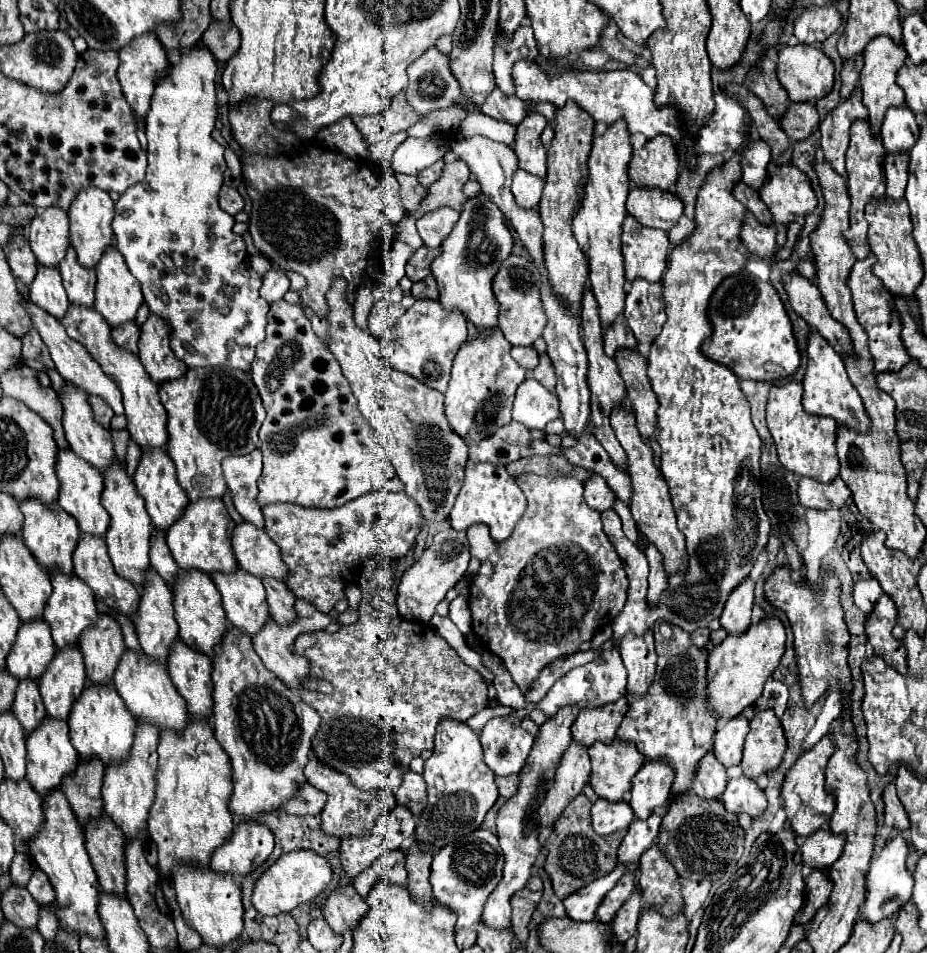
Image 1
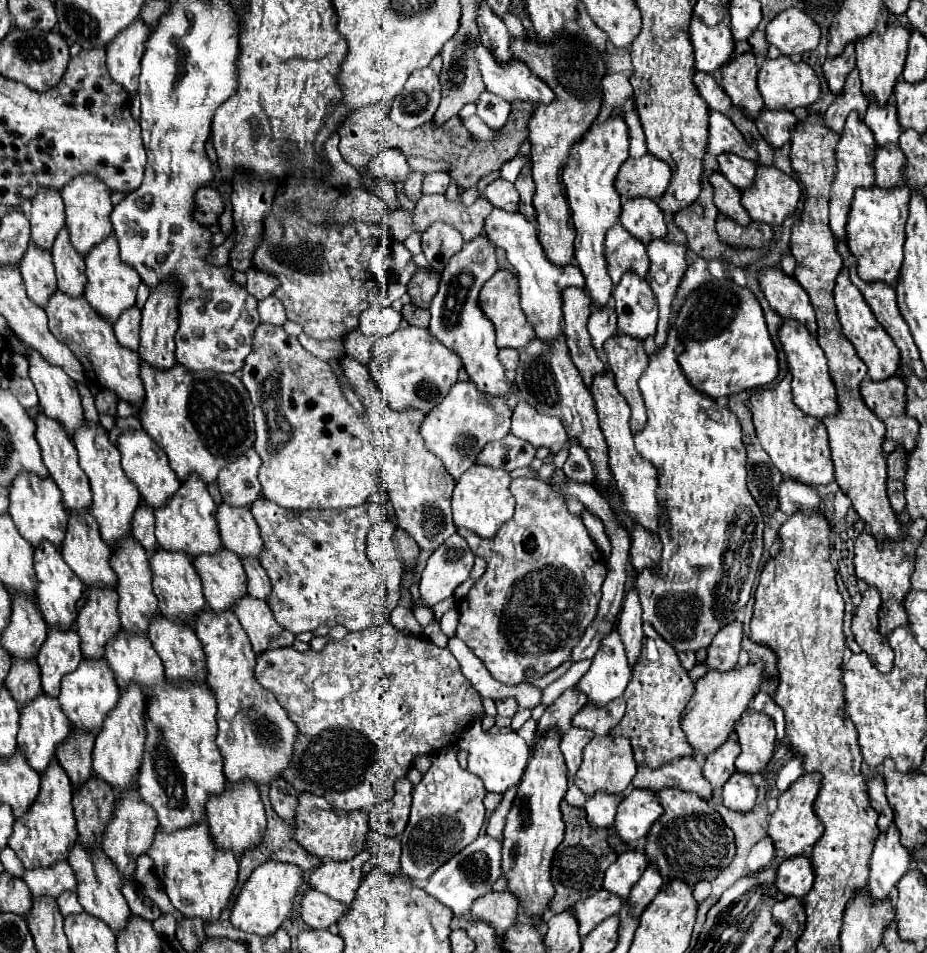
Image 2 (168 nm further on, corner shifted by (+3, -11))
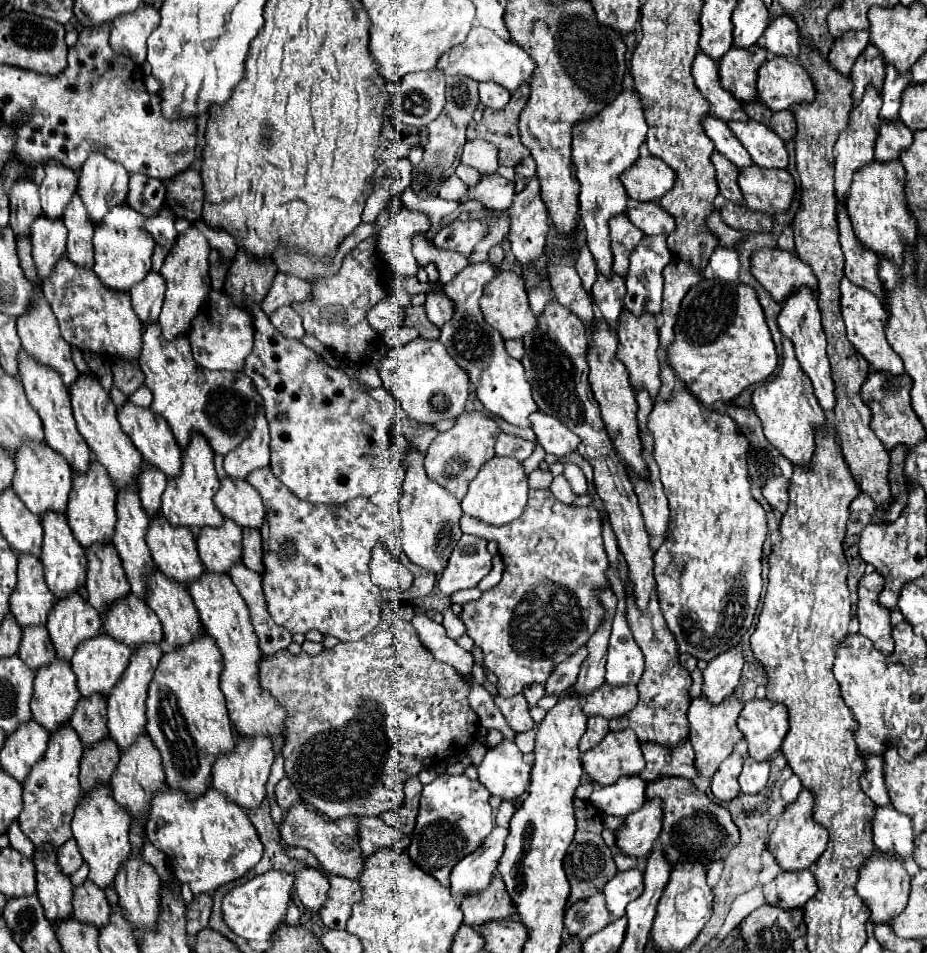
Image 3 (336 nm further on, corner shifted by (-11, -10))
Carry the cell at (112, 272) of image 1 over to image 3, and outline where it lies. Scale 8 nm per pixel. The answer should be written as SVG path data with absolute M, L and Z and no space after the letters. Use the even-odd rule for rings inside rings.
M122 205L112 209L100 223L94 233L94 271L102 285L116 291L130 291L132 285L140 283L150 273L150 257L156 247L144 229L144 217Z

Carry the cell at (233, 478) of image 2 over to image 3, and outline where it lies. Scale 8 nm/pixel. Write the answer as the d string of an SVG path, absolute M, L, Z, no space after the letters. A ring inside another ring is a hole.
M258 413L256 427L232 453L224 457L224 469L228 477L246 481L248 473L256 469L270 467L270 447L268 447L268 423L264 413Z

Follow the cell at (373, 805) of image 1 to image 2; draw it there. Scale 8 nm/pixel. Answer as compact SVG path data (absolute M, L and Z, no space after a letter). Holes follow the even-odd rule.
M300 794L294 818L294 840L310 854L330 860L350 860L360 854L366 846L368 832L368 814L364 810L354 812L336 812L324 798L314 794Z

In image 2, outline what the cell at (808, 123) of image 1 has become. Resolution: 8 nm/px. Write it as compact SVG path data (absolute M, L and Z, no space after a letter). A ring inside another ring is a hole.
M762 110L754 120L760 136L770 142L772 148L780 148L790 142L790 130L796 122L796 116L786 110Z

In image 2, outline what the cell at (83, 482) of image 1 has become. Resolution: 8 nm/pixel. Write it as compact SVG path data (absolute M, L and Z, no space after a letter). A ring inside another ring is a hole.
M36 414L34 416L34 424L36 424L36 442L42 448L42 460L44 460L46 468L48 468L50 476L54 478L54 482L58 484L58 488L62 492L64 506L68 510L88 508L90 502L92 502L92 492L90 492L88 478L86 478L84 470L78 464L78 452L74 450L74 444L70 440L70 436L66 434L66 430L62 426L58 426L58 422L48 418L46 414Z

